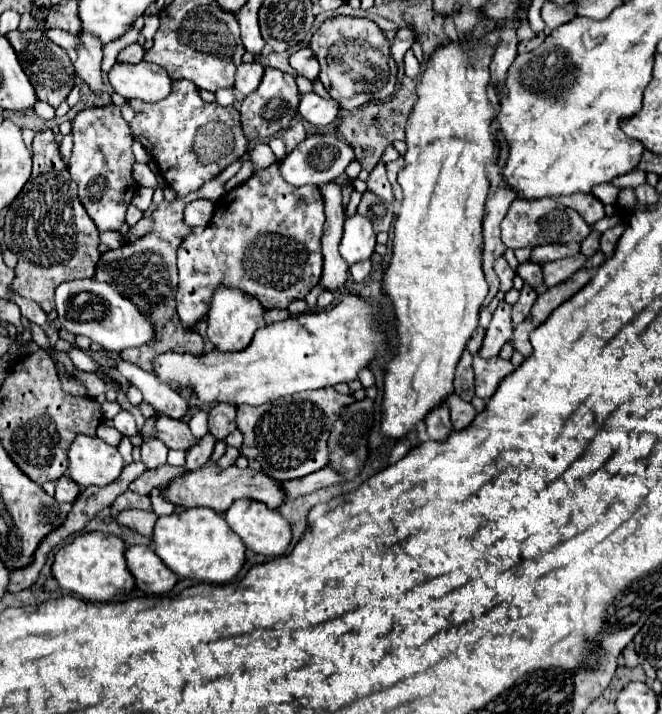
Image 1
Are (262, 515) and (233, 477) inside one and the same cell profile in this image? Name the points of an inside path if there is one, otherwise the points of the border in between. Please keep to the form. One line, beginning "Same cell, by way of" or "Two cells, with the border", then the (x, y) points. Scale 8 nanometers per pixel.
Two cells, with the border (223, 514), (228, 511), (228, 508), (235, 501), (240, 501), (241, 499), (264, 502), (268, 508), (278, 509)

